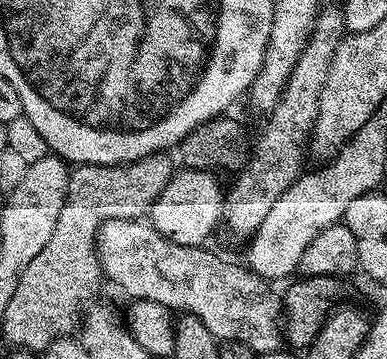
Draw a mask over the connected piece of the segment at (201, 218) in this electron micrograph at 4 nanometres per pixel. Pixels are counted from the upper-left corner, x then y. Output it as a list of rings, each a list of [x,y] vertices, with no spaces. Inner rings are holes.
[[[182,169],[175,172],[164,191],[153,203],[151,225],[169,241],[180,246],[203,246],[222,218],[224,191],[213,172],[202,169]]]

